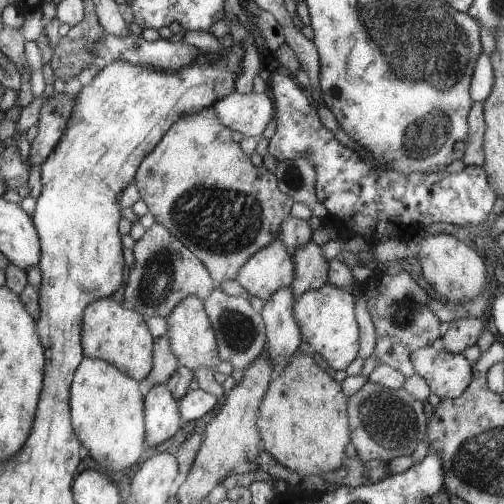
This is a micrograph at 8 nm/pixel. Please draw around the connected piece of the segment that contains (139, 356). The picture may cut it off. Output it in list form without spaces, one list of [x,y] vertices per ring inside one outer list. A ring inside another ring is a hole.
[[[102,298],[93,304],[90,310],[86,310],[86,326],[82,326],[81,331],[81,342],[86,342],[86,357],[108,362],[138,381],[146,380],[153,366],[155,340],[144,316],[114,302],[113,298]]]

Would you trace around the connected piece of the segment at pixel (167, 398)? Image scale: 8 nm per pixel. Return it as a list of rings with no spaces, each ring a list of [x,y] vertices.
[[[167,385],[148,387],[145,399],[146,427],[150,447],[172,438],[182,422],[178,414],[178,400],[174,398]]]

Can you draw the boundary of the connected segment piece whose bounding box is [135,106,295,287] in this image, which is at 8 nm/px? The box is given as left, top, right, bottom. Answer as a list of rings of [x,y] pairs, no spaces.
[[[213,106],[175,123],[157,149],[141,163],[135,184],[156,221],[168,227],[205,264],[217,287],[222,282],[237,280],[246,262],[276,240],[282,220],[295,204],[280,190],[277,176],[262,166],[259,157],[246,154],[246,146],[234,138],[230,126],[221,124]]]

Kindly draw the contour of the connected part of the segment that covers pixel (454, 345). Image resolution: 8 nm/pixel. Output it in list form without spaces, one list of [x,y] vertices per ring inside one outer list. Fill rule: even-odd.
[[[478,317],[454,320],[445,327],[441,337],[444,349],[453,354],[463,354],[466,348],[477,345],[483,325],[484,319]]]

